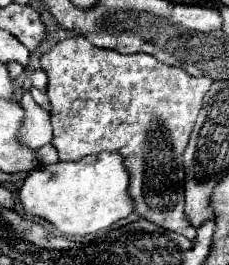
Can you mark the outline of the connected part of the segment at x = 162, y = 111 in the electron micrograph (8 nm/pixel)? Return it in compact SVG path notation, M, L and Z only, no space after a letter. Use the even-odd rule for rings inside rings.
M83 35L57 41L47 53L43 53L41 69L49 77L45 93L51 103L51 145L55 147L59 161L75 161L85 153L119 153L125 169L129 171L129 197L133 201L133 211L163 229L195 239L195 229L191 229L183 213L183 151L193 131L197 113L201 111L203 97L213 81L209 77L191 77L183 69L165 65L147 53L125 55L115 49L95 47Z

